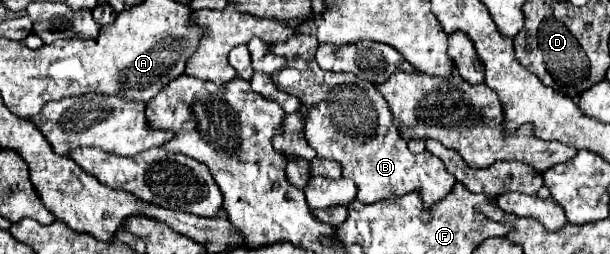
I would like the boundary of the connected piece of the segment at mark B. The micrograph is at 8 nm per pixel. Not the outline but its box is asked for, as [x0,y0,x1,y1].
[272,32,456,207]

